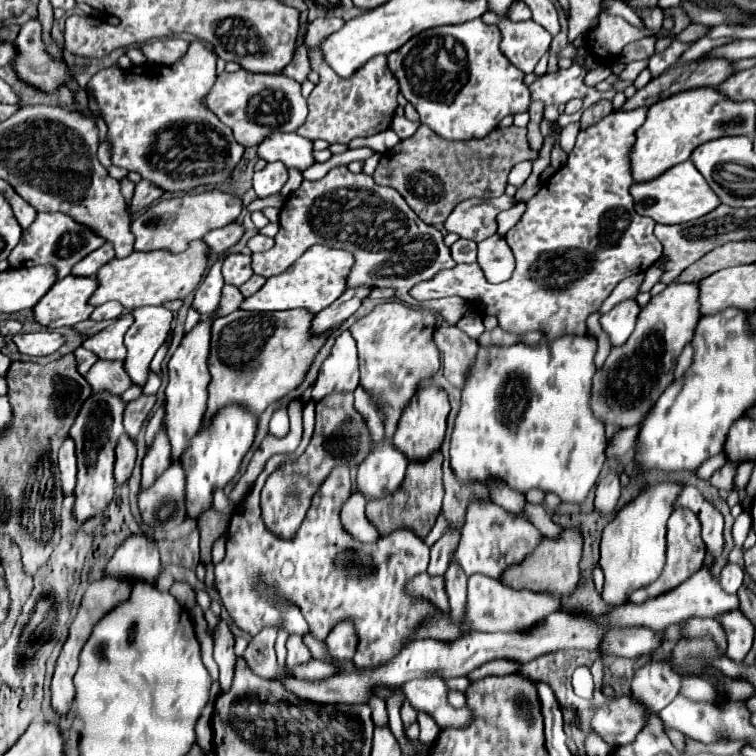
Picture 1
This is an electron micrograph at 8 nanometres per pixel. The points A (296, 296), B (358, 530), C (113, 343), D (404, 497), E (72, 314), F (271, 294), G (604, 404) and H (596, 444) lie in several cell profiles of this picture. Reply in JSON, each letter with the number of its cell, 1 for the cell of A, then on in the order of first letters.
{"A":1,"B":2,"C":3,"D":4,"E":5,"F":1,"G":6,"H":7}

